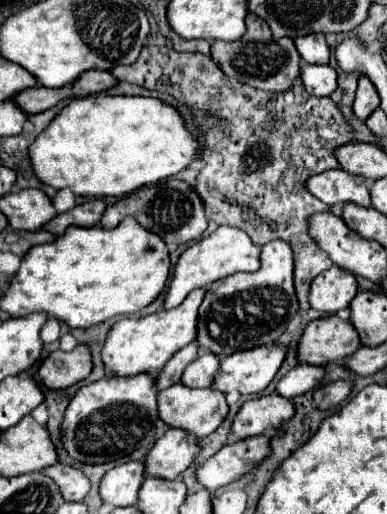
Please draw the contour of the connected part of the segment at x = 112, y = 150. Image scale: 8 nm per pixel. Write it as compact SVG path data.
M89 95L73 99L51 125L35 139L29 147L31 165L35 175L55 189L69 187L75 195L127 195L145 185L153 185L165 177L171 177L189 167L197 157L201 143L197 135L187 129L183 115L155 97L109 97L109 95Z

